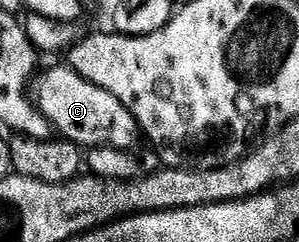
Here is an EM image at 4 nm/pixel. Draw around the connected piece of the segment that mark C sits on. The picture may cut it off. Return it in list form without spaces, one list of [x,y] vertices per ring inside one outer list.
[[[61,66],[49,72],[41,71],[34,84],[34,99],[40,113],[51,122],[53,129],[71,144],[79,144],[81,149],[91,150],[101,146],[113,148],[135,148],[142,133],[138,122],[114,98],[114,94],[106,94],[98,86],[86,82],[73,68]]]

